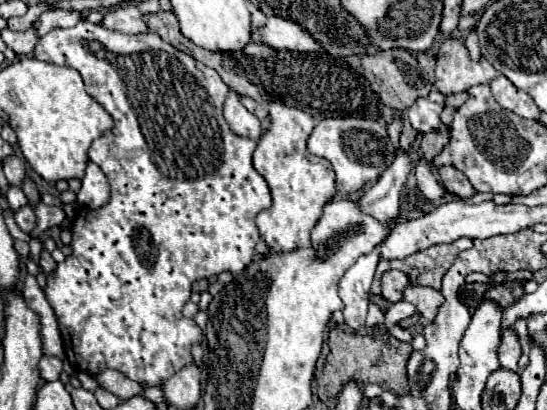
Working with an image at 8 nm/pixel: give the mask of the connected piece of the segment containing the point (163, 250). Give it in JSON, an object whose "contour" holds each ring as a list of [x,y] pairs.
{"contour":[[[81,19],[71,29],[53,29],[45,37],[41,37],[41,41],[35,47],[35,57],[41,61],[47,61],[47,63],[67,65],[67,67],[77,69],[85,81],[87,93],[113,117],[113,123],[115,123],[113,129],[105,131],[99,139],[95,139],[89,149],[89,159],[101,167],[101,171],[105,173],[105,177],[111,185],[111,199],[107,205],[103,205],[101,209],[95,209],[95,211],[85,209],[85,207],[77,207],[77,215],[75,215],[73,229],[71,229],[73,231],[73,239],[71,239],[73,253],[63,263],[57,265],[55,275],[47,277],[45,297],[55,311],[67,359],[71,361],[71,365],[75,369],[87,371],[89,375],[97,375],[101,369],[119,369],[129,379],[135,379],[137,383],[159,385],[161,381],[167,381],[173,373],[177,373],[181,367],[185,367],[193,359],[191,345],[199,343],[203,337],[203,331],[199,329],[199,325],[193,319],[183,317],[183,313],[181,313],[183,305],[191,297],[193,281],[203,279],[203,277],[211,277],[211,275],[219,275],[223,271],[241,273],[253,261],[253,239],[251,237],[255,237],[255,245],[259,241],[255,217],[259,211],[263,211],[271,205],[269,185],[253,169],[253,163],[251,163],[251,155],[253,155],[257,143],[251,139],[237,137],[229,131],[229,127],[223,119],[223,109],[221,109],[225,103],[225,97],[229,93],[229,87],[221,81],[221,77],[211,67],[205,67],[203,63],[199,65],[191,55],[185,55],[185,53],[177,51],[175,47],[171,47],[169,43],[165,43],[155,31],[147,31],[141,35],[125,35],[119,31],[105,29],[103,25],[89,23],[87,19]]]}

